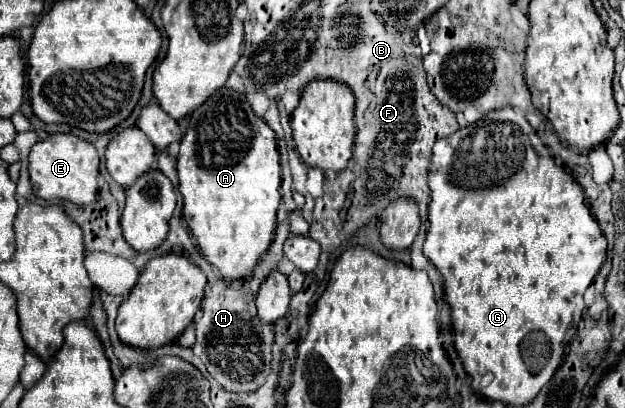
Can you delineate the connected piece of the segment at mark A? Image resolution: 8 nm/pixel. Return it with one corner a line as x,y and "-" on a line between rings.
221,88
213,94
213,98
209,98
209,102
191,114
189,128
181,140
177,174
179,192
183,196
183,218
205,260
223,280
249,278
275,236
275,210
281,202
281,166
275,134
261,118
255,116
245,94

